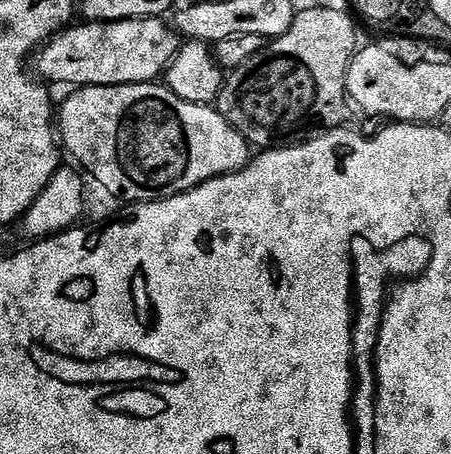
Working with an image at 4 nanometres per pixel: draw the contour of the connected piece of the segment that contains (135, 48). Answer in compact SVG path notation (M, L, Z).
M154 16L144 20L77 24L64 27L30 57L30 71L40 81L70 86L150 84L166 73L181 47L181 37L174 27L166 19Z

